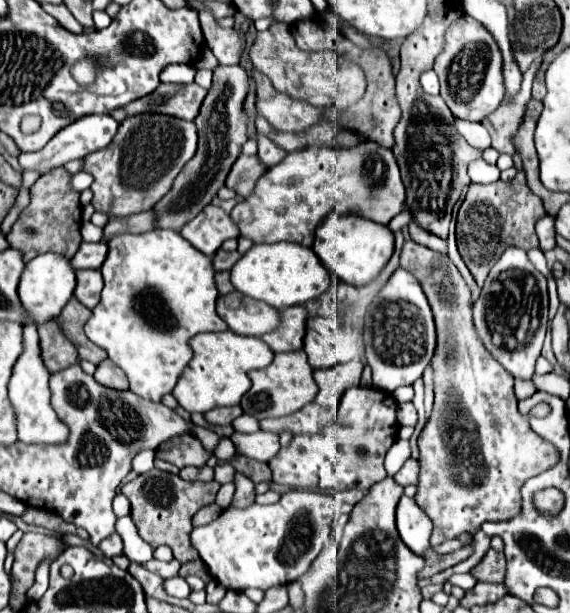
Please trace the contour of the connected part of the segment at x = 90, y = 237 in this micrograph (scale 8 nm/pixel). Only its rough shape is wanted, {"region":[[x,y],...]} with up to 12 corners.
{"region":[[83,222],[81,236],[85,242],[99,242],[101,228]]}

